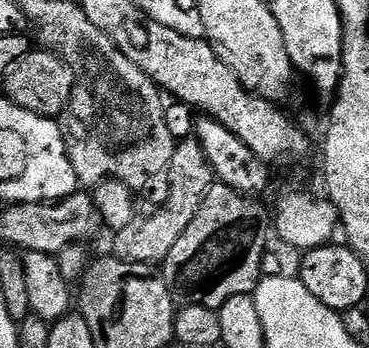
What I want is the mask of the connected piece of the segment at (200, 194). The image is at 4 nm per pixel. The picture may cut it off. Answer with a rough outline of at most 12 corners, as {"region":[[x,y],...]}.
{"region":[[181,140],[168,201],[115,233],[117,260],[159,265],[214,177],[200,141]]}

